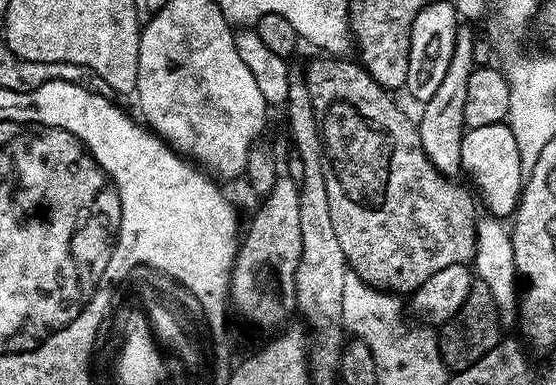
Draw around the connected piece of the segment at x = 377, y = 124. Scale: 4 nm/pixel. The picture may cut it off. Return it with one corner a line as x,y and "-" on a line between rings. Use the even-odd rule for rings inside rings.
317,56
309,66
309,71
303,74
305,83
313,97
313,115
319,119
321,128
321,149
327,163
325,171
325,183
327,184
327,208
331,208
331,225
335,227
335,236
339,240
339,248
343,248
343,256
349,264
349,269
356,277
368,284
376,286
377,289
392,292
398,296
412,295
413,291
419,289
427,279
441,268
448,266
464,266
472,263
473,253
477,247
477,211
478,203
474,195
464,190
452,177
440,174
431,164
431,160
425,154
419,140
417,122
409,119
399,107
393,103
394,95
385,90
372,78
364,66
356,61
345,62
341,56

